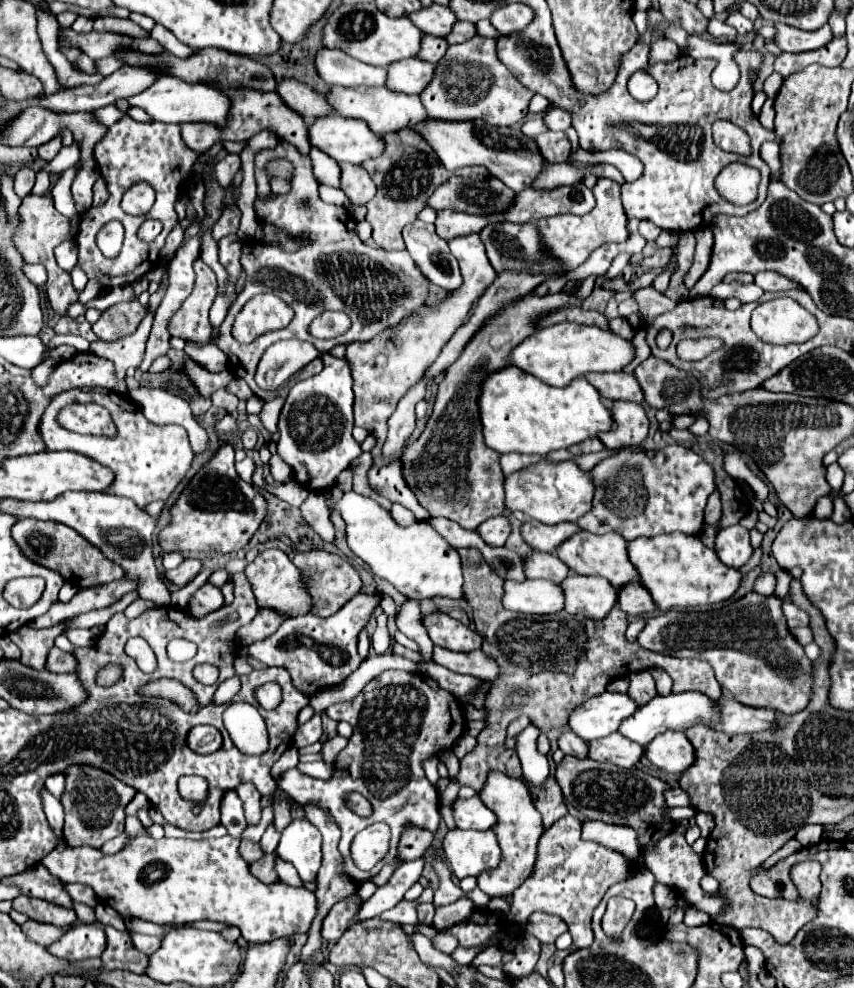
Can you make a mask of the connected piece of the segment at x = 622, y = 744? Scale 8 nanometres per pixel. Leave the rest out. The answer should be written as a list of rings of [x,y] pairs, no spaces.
[[[618,732],[604,736],[602,740],[590,740],[588,748],[590,748],[590,756],[588,756],[590,760],[612,762],[622,768],[632,768],[644,754],[644,746],[626,740]]]

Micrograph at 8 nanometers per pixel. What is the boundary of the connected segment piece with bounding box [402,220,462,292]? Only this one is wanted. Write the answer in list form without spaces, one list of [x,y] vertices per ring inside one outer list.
[[[416,220],[404,228],[402,236],[412,260],[434,286],[452,292],[462,284],[458,262],[452,256],[448,242],[436,236],[434,224]]]

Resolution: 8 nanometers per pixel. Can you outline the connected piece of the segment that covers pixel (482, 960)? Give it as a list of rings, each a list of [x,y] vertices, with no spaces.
[[[490,946],[486,950],[480,952],[478,960],[470,962],[470,966],[478,968],[480,964],[486,964],[486,966],[500,966],[502,964],[502,954],[504,954],[504,948],[502,946]]]

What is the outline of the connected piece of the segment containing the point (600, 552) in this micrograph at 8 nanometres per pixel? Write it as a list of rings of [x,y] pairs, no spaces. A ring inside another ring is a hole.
[[[578,530],[576,536],[570,536],[570,540],[564,540],[556,548],[556,556],[562,562],[566,562],[572,572],[584,574],[584,576],[602,576],[610,584],[614,584],[614,588],[620,588],[620,586],[628,584],[630,580],[638,580],[638,572],[628,560],[626,546],[628,546],[628,542],[622,536],[618,536],[616,532],[598,536],[598,534],[592,534],[586,530]]]

